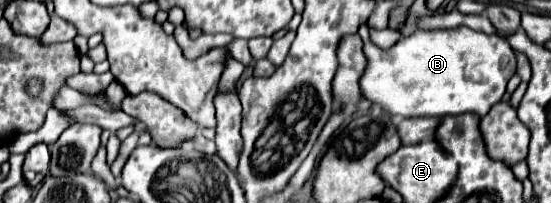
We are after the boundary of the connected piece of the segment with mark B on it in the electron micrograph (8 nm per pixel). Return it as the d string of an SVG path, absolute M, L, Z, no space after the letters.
M363 23L358 34L363 41L363 53L367 57L367 67L359 79L361 95L371 105L379 105L391 117L445 117L445 115L461 115L461 113L477 113L485 117L487 111L499 103L505 93L507 81L515 73L515 53L509 43L497 35L485 35L481 31L473 31L465 25L455 29L433 29L433 31L415 31L409 37L401 37L393 47L381 49L371 43L369 28Z

